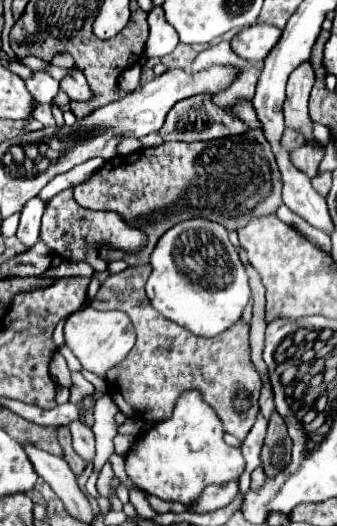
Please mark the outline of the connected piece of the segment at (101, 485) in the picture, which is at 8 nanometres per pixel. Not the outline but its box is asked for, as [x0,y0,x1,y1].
[97,461,114,500]

